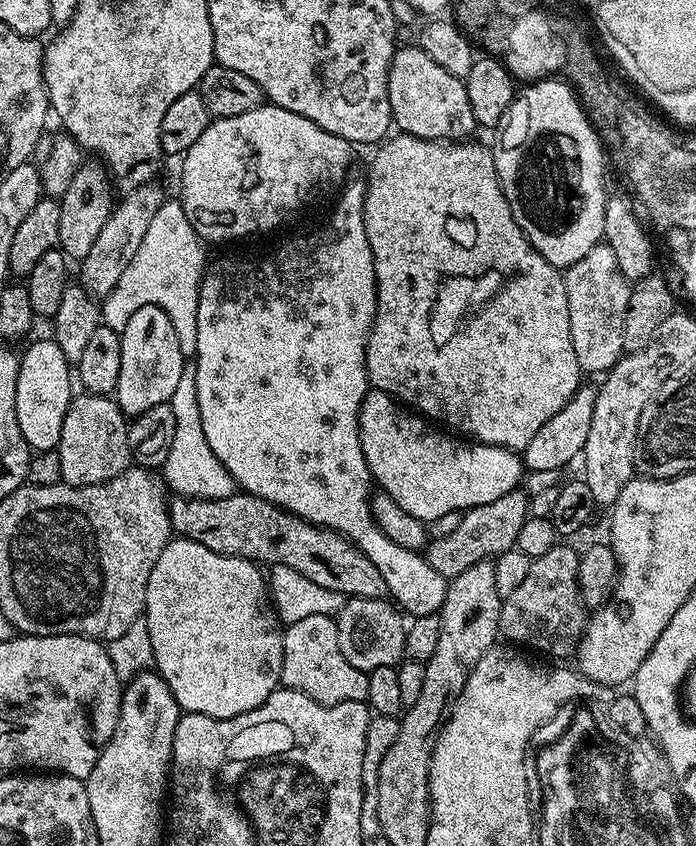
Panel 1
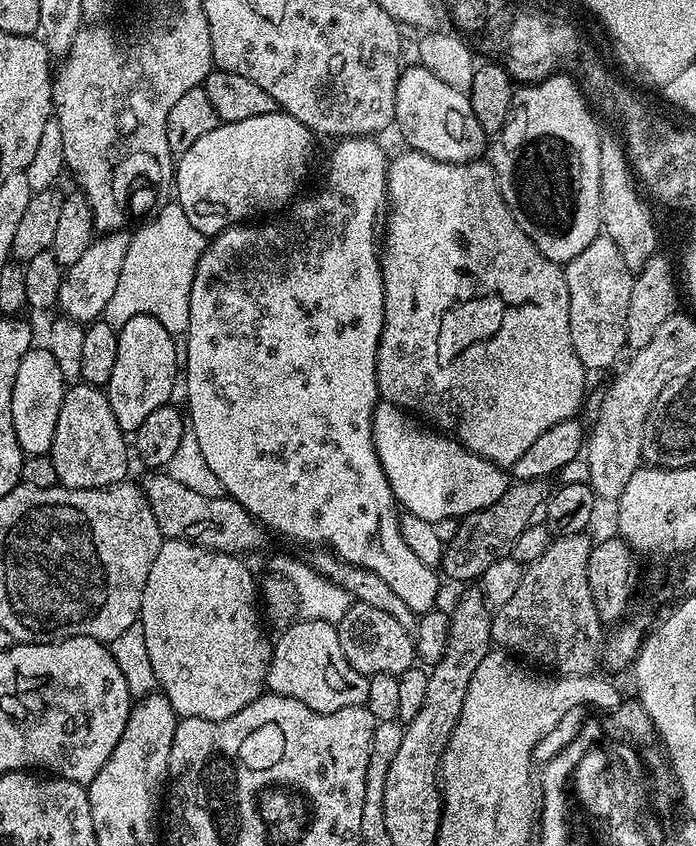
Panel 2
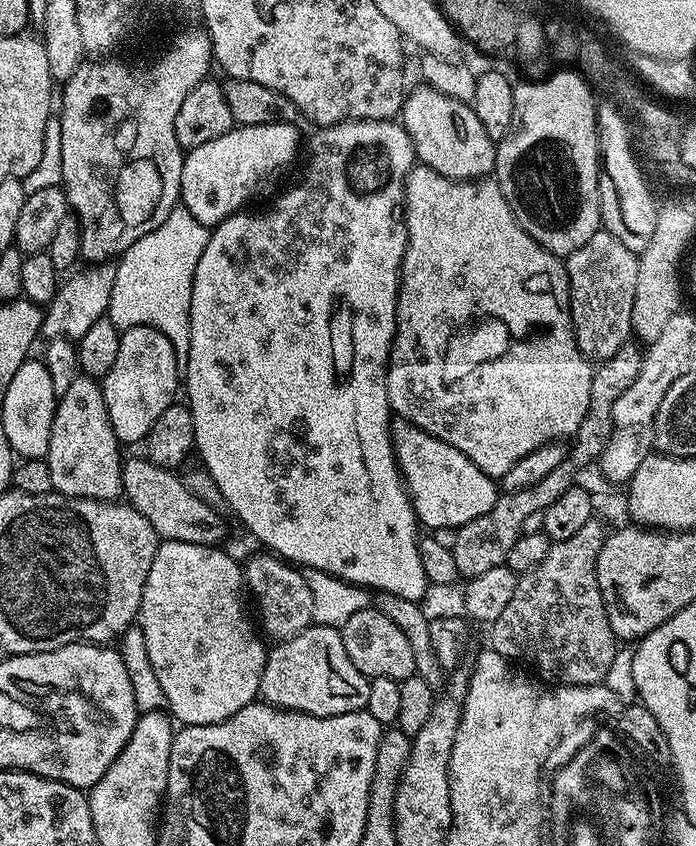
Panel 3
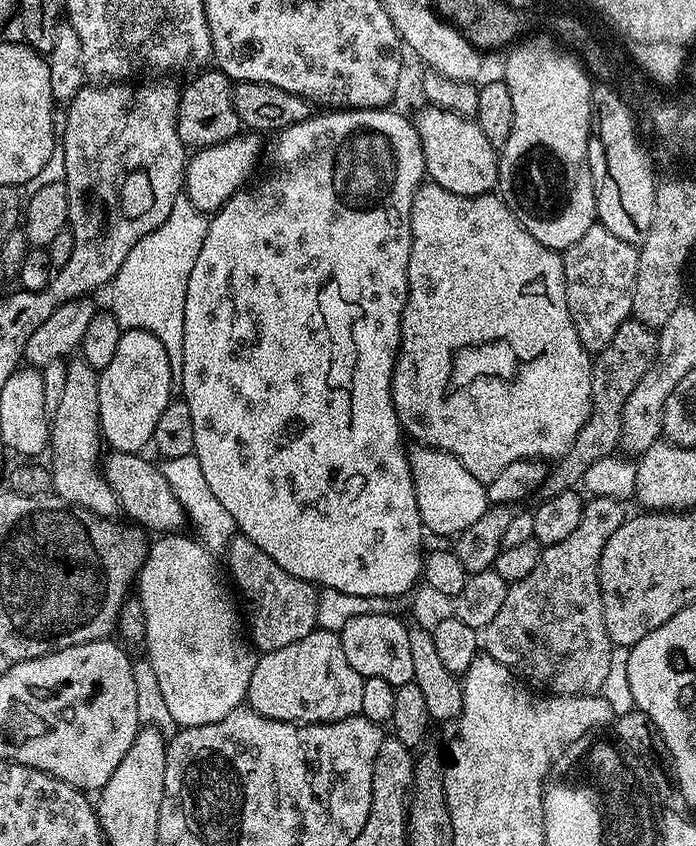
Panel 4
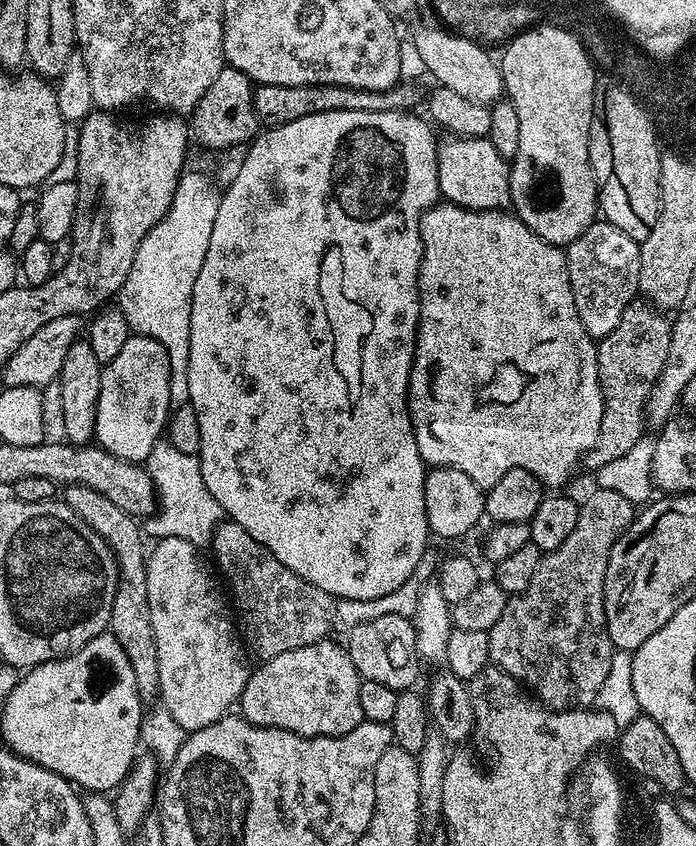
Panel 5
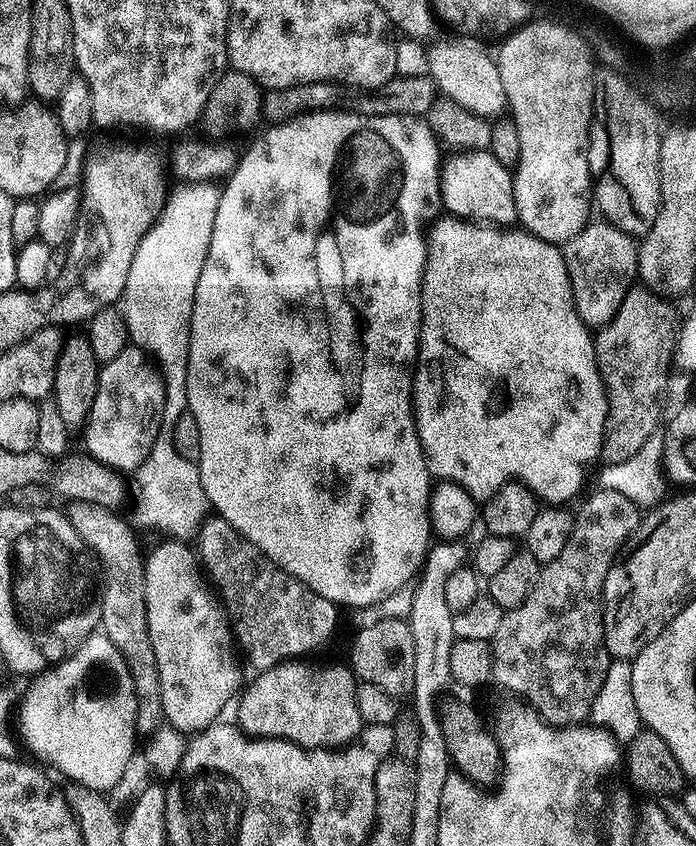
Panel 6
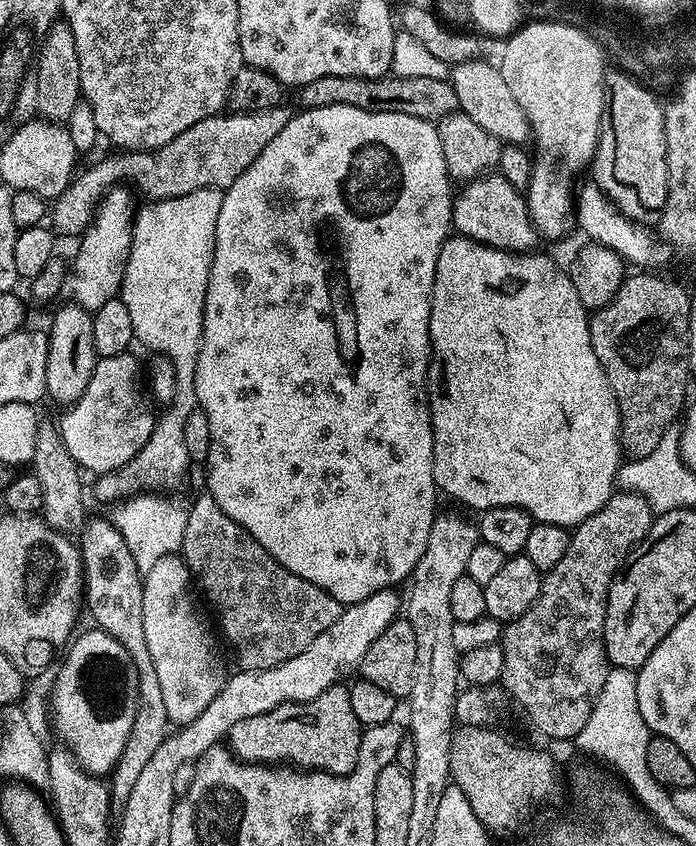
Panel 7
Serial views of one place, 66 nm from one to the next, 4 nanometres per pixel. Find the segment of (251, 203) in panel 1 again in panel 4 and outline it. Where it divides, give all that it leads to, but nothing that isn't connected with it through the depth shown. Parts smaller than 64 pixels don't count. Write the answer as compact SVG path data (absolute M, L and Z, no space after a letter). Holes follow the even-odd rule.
M241 134L221 144L199 149L193 155L196 157L193 160L191 157L184 169L183 191L186 199L202 213L217 212L235 192L253 179L252 171L260 160L260 140L261 137L256 134Z

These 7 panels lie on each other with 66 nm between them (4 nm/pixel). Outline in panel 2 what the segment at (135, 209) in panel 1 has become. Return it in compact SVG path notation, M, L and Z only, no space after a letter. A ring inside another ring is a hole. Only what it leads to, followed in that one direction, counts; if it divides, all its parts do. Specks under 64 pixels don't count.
M121 230L119 232L110 232L99 235L93 240L86 254L78 259L74 265L66 268L64 273L64 281L60 287L60 299L58 301L58 308L67 319L79 320L81 322L95 322L104 315L106 306L110 302L110 298L114 294L114 289L118 287L118 278L122 274L122 262L126 262L126 250L132 241L132 232L128 230Z

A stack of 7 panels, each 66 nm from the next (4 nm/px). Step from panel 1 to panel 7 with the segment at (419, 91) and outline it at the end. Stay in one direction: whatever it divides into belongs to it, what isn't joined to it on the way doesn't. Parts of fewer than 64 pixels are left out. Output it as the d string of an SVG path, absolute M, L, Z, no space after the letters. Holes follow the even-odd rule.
M485 174L477 180L471 180L463 185L463 192L455 197L452 206L452 226L459 235L469 236L480 244L489 244L492 248L501 248L504 252L530 252L537 247L538 233L534 222L528 213L527 199L506 182L506 178L499 174Z

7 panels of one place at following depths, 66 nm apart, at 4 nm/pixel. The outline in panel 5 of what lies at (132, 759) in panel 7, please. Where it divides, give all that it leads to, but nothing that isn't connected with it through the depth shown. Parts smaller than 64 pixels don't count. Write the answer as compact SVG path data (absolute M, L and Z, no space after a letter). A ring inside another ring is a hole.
M68 486L63 489L62 500L77 520L90 526L112 548L120 569L120 578L114 590L114 606L110 606L110 622L107 631L122 646L122 654L130 658L130 670L134 670L134 682L141 698L155 697L160 691L158 682L158 654L154 646L154 626L150 626L150 598L146 598L146 544L137 517L127 516L122 506L114 506L110 498L98 494L93 488Z

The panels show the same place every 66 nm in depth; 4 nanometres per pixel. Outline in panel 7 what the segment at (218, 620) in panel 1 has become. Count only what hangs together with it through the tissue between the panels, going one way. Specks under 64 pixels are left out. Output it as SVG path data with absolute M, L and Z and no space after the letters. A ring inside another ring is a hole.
M179 555L160 558L143 573L142 579L142 630L146 630L146 647L150 649L150 658L154 658L168 719L173 725L183 726L194 722L220 692L222 675L216 661L216 640L192 597L194 580Z

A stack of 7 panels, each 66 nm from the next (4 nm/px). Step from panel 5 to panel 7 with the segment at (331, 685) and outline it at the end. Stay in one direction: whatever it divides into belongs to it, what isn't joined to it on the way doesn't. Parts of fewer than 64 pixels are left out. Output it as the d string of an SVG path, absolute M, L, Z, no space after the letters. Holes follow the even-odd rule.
M339 683L305 704L287 703L266 714L242 718L228 731L226 744L248 764L292 765L300 770L346 776L356 765L361 731L362 725L350 706L348 688Z

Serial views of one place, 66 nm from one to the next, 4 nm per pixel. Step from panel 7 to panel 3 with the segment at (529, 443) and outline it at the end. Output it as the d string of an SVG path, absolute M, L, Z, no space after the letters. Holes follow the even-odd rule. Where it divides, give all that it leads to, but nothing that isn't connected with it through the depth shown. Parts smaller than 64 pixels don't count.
M417 163L409 170L408 177L404 180L404 226L408 231L408 245L404 250L404 258L400 262L400 293L396 298L396 333L392 339L392 349L388 352L388 373L386 374L389 409L399 419L409 420L411 424L418 426L426 434L430 434L434 438L438 438L442 442L454 446L454 450L466 454L466 458L470 458L470 462L474 466L478 466L478 470L482 470L485 474L493 478L503 478L506 470L510 470L510 466L514 466L514 462L518 462L518 458L526 458L526 454L538 450L543 444L564 442L567 441L567 436L569 438L575 437L582 426L582 418L586 418L586 410L590 406L590 382L592 381L593 365L580 352L576 345L575 332L572 329L571 302L569 300L568 276L565 261L552 252L547 252L539 242L534 238L530 238L530 234L526 234L526 230L522 230L522 226L514 218L514 214L510 210L510 206L506 202L506 198L502 194L502 190L498 186L495 178L451 180L442 174L438 174L434 170L430 170L425 164Z

